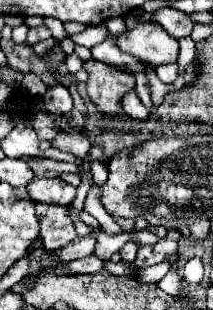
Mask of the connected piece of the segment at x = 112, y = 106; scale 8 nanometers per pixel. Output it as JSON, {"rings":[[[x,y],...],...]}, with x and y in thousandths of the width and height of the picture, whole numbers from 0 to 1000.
{"rings":[[[399,194],[390,219],[418,239],[408,303],[427,329],[455,342],[465,368],[568,374],[568,316],[596,290],[634,277],[634,252],[596,239],[596,226],[540,226],[540,213],[484,213],[484,200]]]}

